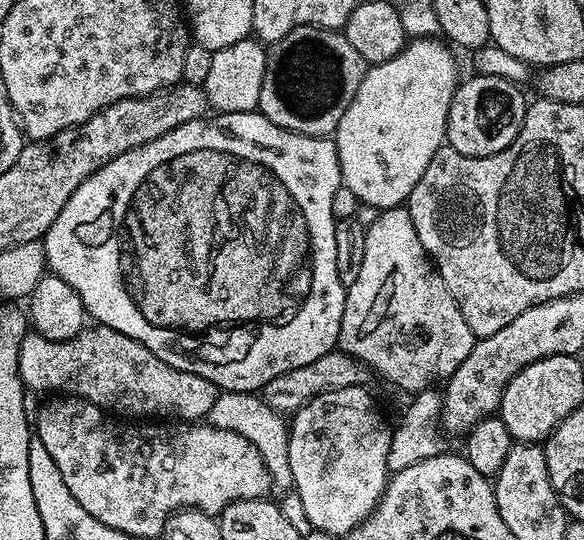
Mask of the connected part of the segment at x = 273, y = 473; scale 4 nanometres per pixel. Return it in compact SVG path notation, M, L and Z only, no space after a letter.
M225 391L219 392L216 401L209 410L206 421L210 426L240 433L241 436L256 446L269 470L273 488L278 491L293 490L291 466L288 465L288 441L290 440L287 420L272 410L253 392Z

